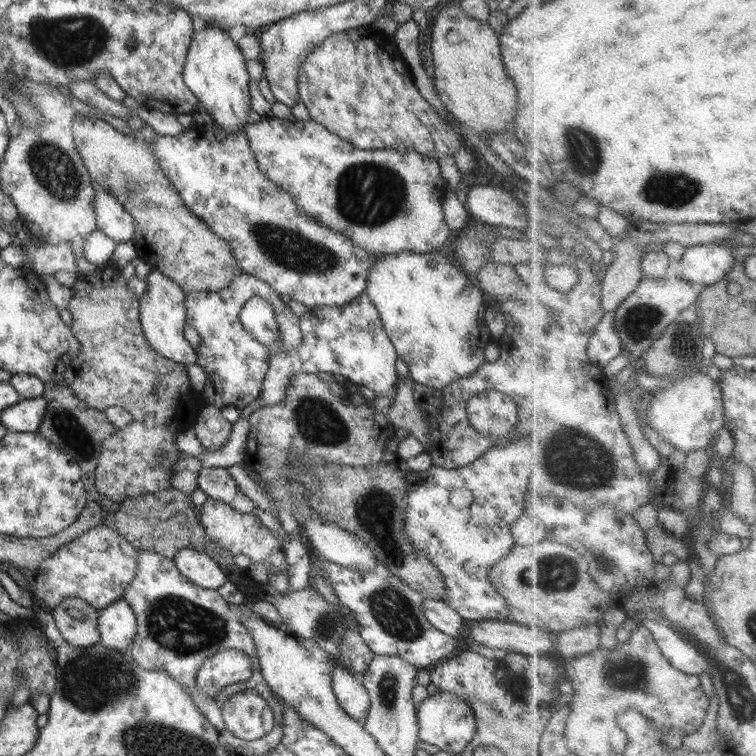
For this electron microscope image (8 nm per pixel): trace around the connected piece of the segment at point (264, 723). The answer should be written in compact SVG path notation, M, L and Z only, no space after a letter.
M255 691L238 692L224 702L221 716L234 736L258 742L274 726L272 710L266 700Z

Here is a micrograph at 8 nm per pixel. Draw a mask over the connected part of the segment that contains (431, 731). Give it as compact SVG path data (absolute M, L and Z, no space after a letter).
M442 692L430 696L420 702L417 708L419 725L418 738L430 744L433 750L458 754L468 746L477 731L476 718L472 708L460 697L452 692Z

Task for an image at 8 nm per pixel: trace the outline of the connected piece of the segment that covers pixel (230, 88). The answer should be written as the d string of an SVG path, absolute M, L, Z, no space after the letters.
M208 23L204 24L204 28L192 35L192 42L188 47L188 54L182 71L184 83L198 97L198 101L203 104L202 107L216 121L221 130L232 133L232 135L238 133L238 129L242 125L250 122L248 113L252 110L249 93L250 75L246 71L246 60L236 43L230 37L228 30L222 30L220 27L214 28Z

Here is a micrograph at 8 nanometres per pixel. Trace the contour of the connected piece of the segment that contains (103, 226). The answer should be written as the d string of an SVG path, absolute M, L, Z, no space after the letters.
M96 191L93 201L97 230L118 243L133 241L135 223L133 217L123 208L122 204L108 191Z

